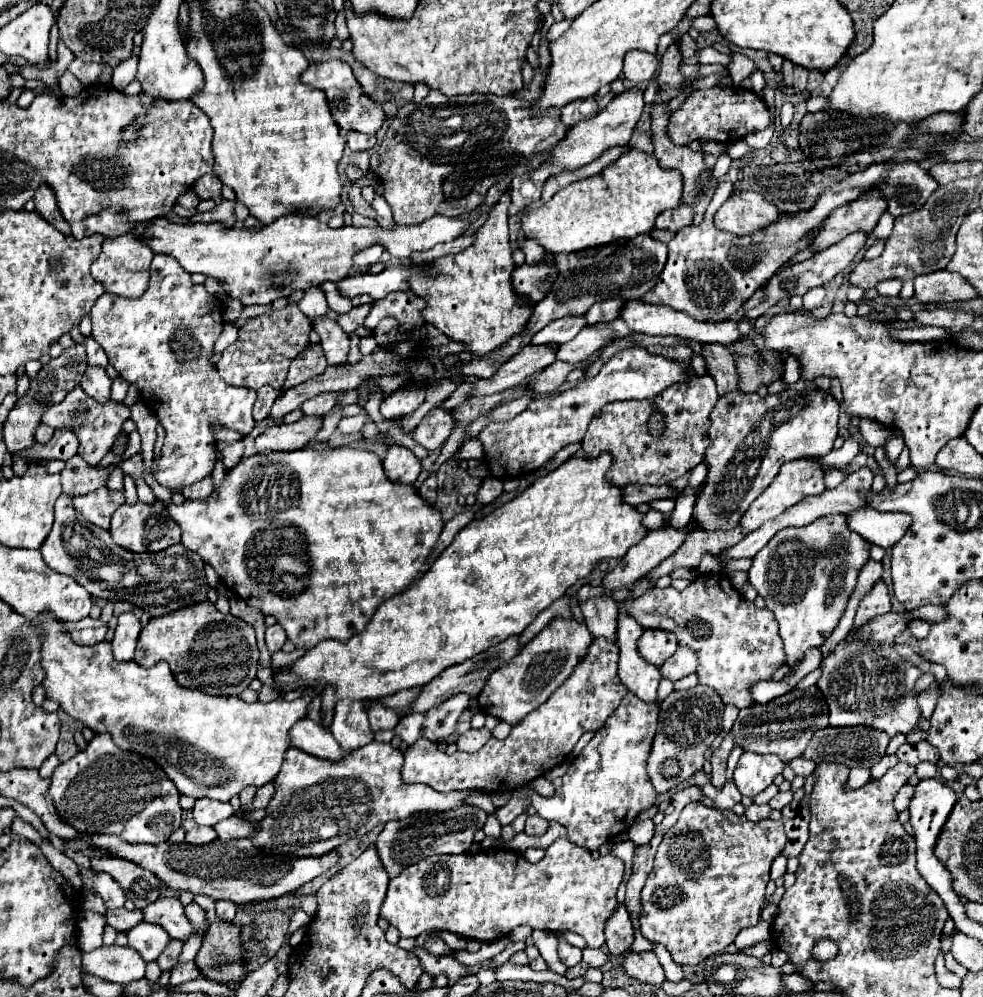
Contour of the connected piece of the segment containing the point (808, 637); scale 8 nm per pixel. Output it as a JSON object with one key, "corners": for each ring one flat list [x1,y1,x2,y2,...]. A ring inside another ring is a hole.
{"corners":[[846,514,822,516,800,528,784,528,752,558,748,580,756,588,756,592,766,600,766,608,774,612,780,624,780,638,784,640,784,648,788,654,786,664,790,668,798,666,800,658,810,646,822,646,832,634,832,630,838,626,838,620,844,616,846,604,856,588,858,574,868,560,870,542,850,530]]}

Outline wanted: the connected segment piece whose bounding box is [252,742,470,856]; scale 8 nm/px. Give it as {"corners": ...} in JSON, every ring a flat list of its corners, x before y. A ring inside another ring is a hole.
{"corners":[[370,742,370,744,354,750,350,756,346,756,340,762,320,760,316,756,290,748,286,752,282,770,278,772,278,776,274,780,278,790,276,790,272,802,268,804,266,818,260,822,262,828,252,836,252,840,258,840,260,848,266,848,276,854,322,856,322,852,330,852,330,848,340,848,350,838,358,838,358,836,370,832,378,824,386,824,390,820,398,820,398,818,410,816,414,812,428,812,428,810,442,812,446,808,458,808,458,806,466,804,464,798,470,792,442,794,424,784,402,784,402,780,400,780,402,756,404,754,398,748,394,748,392,744,380,744,380,742]]}

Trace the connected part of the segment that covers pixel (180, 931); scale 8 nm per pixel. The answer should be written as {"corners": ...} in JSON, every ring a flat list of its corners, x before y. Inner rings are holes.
{"corners":[[158,898,154,904,144,908,142,912,146,922,162,926,170,934,170,938,176,938,182,942,188,940,192,934,204,936,208,932,208,924,206,926,190,924,190,920,184,914,184,906,176,898]]}

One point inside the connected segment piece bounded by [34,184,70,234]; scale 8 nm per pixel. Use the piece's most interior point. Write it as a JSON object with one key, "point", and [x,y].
{"point":[46,206]}

